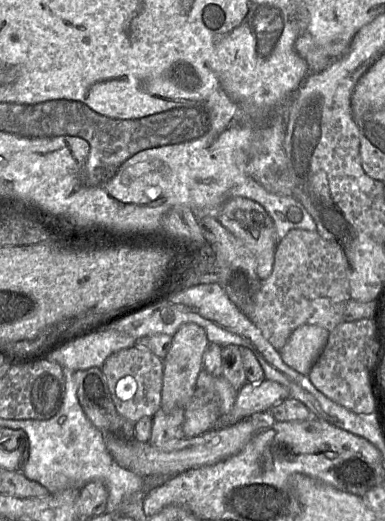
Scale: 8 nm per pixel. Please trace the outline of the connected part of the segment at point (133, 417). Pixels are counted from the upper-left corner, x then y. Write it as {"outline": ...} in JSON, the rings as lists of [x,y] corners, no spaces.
{"outline":[[[136,344],[133,347],[115,352],[105,360],[101,369],[119,415],[135,424],[142,417],[152,418],[161,408],[164,363],[146,347],[140,347]]]}

